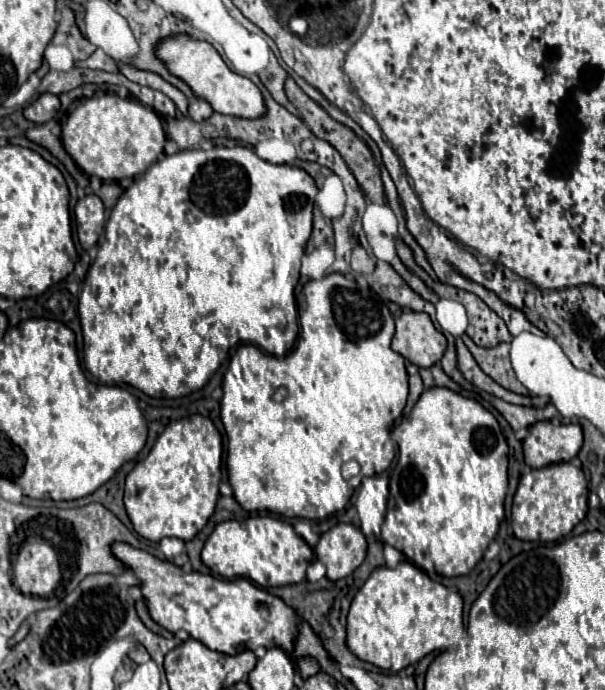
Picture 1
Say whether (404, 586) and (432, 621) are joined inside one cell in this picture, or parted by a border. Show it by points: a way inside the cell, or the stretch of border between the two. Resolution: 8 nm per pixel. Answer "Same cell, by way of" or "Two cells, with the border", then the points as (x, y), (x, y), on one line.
Same cell, by way of (422, 606)

